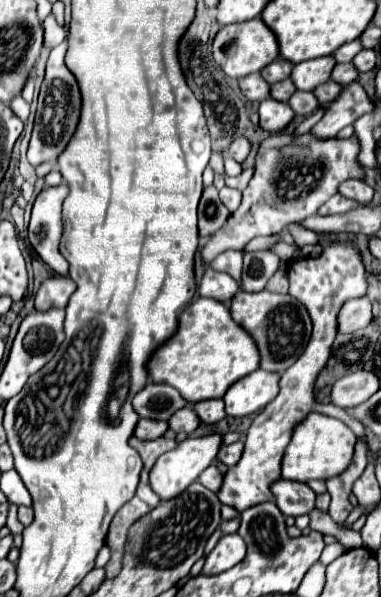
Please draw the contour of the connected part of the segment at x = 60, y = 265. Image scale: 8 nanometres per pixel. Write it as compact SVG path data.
M60 183L58 187L44 187L34 201L32 219L28 227L28 239L34 251L42 257L52 271L68 271L66 259L58 251L62 237L62 201L68 195L68 185Z

